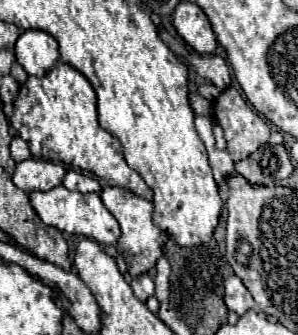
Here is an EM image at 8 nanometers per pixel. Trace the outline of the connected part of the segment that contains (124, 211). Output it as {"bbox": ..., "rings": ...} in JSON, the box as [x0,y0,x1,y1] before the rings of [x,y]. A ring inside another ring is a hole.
{"bbox":[98,187,166,277],"rings":[[[104,187],[98,195],[100,195],[102,203],[108,207],[108,211],[114,215],[114,219],[120,223],[122,233],[118,237],[116,249],[126,259],[130,275],[132,277],[144,275],[160,259],[162,245],[164,245],[164,239],[166,239],[166,235],[152,223],[152,203],[134,195],[132,191],[122,189],[122,187]]]}

